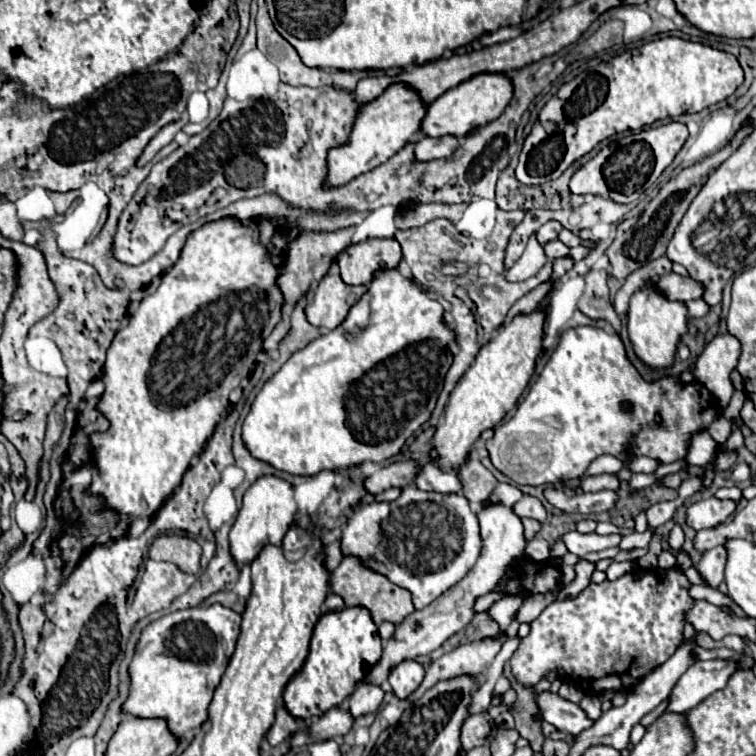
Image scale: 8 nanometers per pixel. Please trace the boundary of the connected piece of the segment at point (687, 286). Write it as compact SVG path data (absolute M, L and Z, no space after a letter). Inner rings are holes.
M673 271L667 273L667 275L651 279L651 283L655 283L657 289L667 295L667 299L691 301L691 299L703 297L703 293L705 293L705 287L699 281L695 281L691 277L681 277Z

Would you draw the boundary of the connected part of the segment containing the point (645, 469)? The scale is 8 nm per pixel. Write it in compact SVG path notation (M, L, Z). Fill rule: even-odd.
M641 456L641 457L638 457L637 459L634 459L628 466L628 469L632 473L650 474L657 469L658 464L659 463L655 461L654 459L651 459L646 456Z

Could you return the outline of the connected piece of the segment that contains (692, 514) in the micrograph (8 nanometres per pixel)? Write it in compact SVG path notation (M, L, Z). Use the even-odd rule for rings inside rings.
M709 497L703 499L699 503L693 503L687 509L687 523L701 531L701 529L709 529L715 527L719 523L725 523L737 509L739 501L731 501L731 499L717 499L717 497Z

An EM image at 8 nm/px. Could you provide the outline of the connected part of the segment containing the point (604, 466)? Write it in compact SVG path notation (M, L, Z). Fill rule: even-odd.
M602 455L591 463L587 471L585 471L585 473L581 476L581 482L587 479L587 477L602 473L615 474L624 467L624 463L619 461L616 457L613 457L612 455Z

